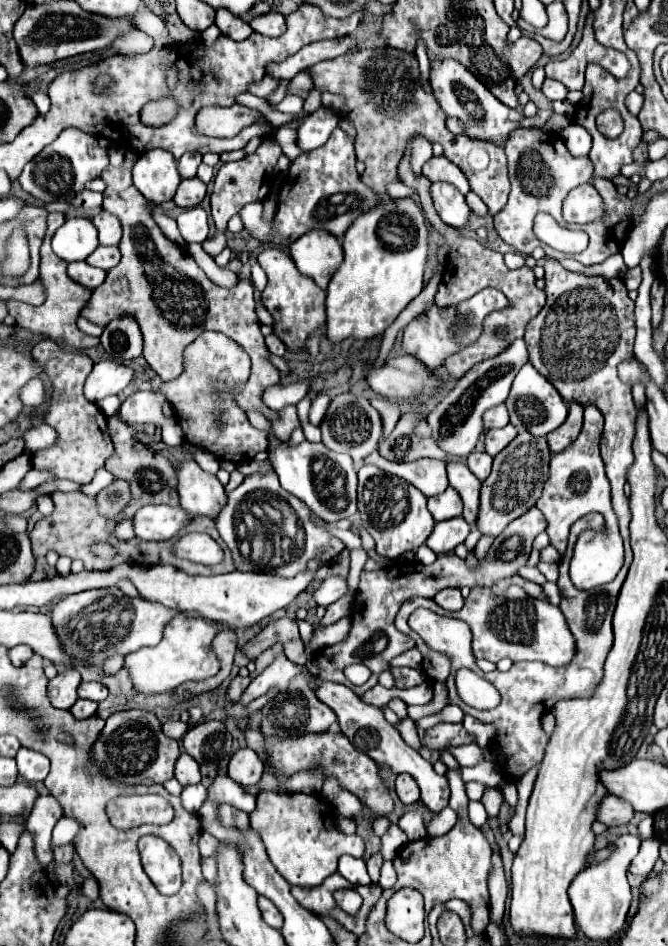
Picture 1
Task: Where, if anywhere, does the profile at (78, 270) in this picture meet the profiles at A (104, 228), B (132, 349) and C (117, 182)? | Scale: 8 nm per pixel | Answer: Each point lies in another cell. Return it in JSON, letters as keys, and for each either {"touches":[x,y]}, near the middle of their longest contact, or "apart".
{"A":"apart","B":"apart","C":{"touches":[101,283]}}

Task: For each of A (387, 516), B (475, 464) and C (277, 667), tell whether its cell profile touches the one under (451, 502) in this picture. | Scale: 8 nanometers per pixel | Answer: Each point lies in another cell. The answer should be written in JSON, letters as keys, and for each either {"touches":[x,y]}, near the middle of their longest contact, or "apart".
{"A":{"touches":[429,511]},"B":"apart","C":"apart"}

